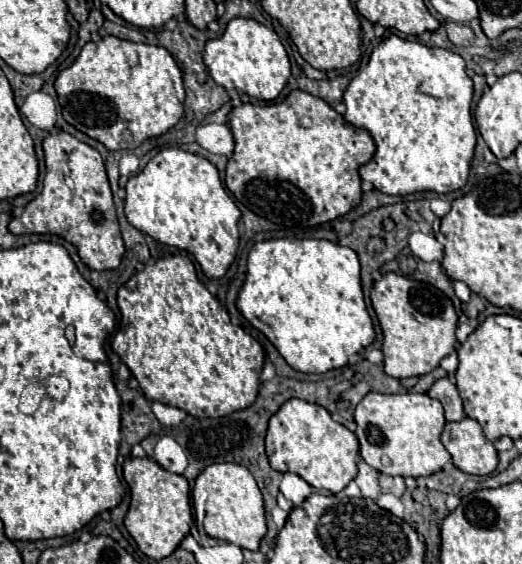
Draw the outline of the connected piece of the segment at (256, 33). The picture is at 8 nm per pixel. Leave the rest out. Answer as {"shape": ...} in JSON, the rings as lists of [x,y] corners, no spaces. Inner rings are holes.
{"shape":[[[241,17],[231,19],[221,37],[207,41],[203,61],[211,77],[219,85],[223,85],[223,75],[227,75],[233,81],[235,89],[247,91],[249,97],[259,101],[275,101],[291,75],[289,57],[279,35],[253,19],[241,19]]]}

